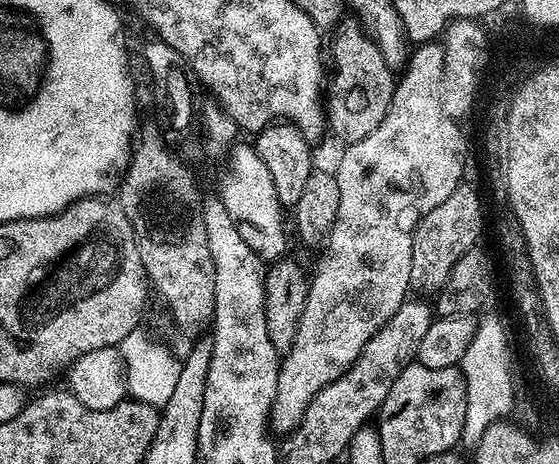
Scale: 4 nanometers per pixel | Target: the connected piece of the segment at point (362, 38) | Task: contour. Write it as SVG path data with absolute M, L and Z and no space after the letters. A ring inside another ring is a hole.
M346 18L336 35L337 37L333 41L331 82L327 87L327 127L330 132L334 131L342 139L342 144L348 145L363 141L363 137L367 137L367 133L375 133L375 129L379 129L383 117L387 117L387 109L391 105L391 97L395 86L395 71L388 67L380 49L377 48L369 35L362 30L356 18Z

